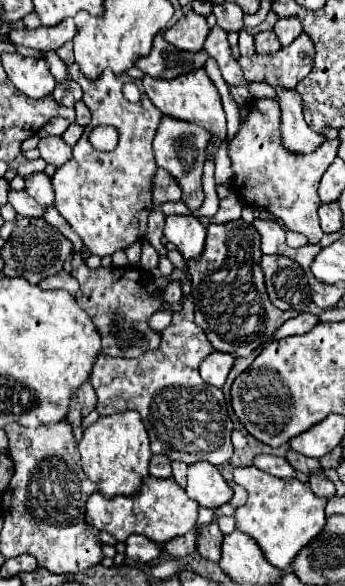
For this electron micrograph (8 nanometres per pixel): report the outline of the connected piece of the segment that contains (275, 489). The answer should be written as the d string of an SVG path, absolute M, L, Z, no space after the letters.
M256 466L236 468L234 482L248 490L248 502L236 510L236 530L254 538L270 564L288 570L294 556L324 528L326 502L322 502L322 498L318 498L310 486L302 484L298 478L276 478Z

